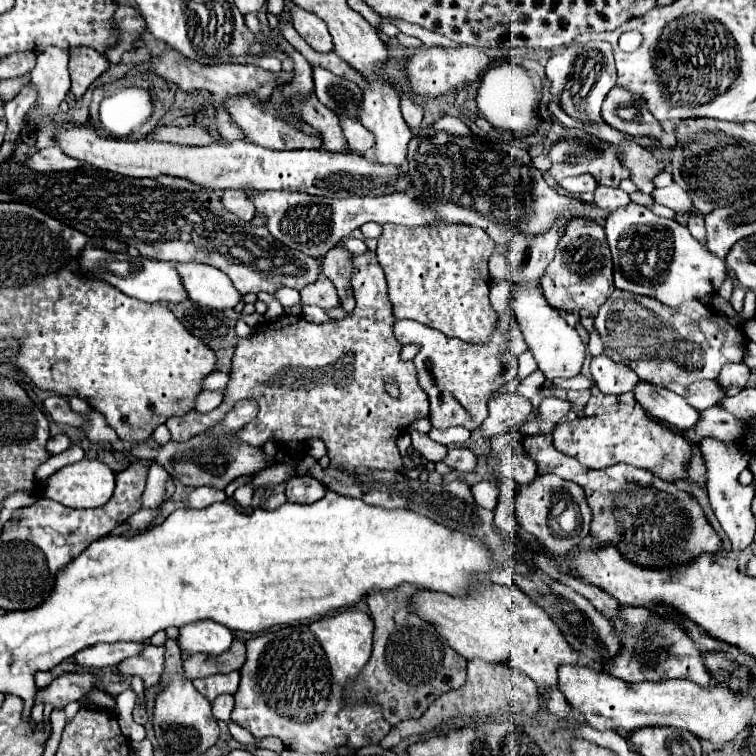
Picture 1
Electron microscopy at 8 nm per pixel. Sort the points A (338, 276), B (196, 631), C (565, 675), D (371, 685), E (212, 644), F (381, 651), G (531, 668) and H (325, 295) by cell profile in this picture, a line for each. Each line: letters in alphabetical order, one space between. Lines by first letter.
A
B E
C
D F
G
H

